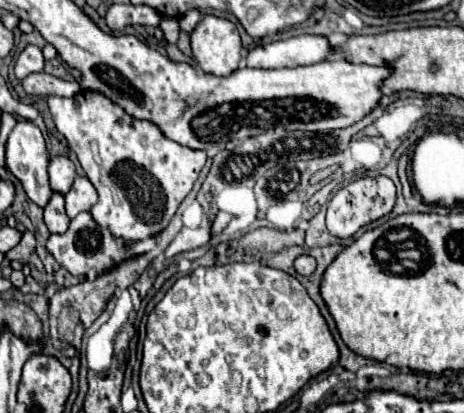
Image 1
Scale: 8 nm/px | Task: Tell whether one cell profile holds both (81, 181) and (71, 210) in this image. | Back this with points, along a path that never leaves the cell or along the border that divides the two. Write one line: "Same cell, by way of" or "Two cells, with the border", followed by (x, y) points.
Same cell, by way of (87, 197)

